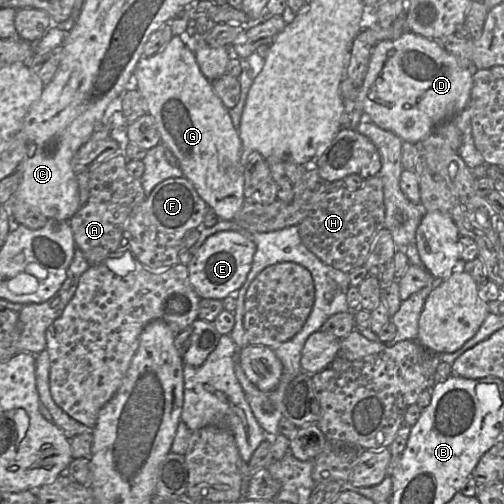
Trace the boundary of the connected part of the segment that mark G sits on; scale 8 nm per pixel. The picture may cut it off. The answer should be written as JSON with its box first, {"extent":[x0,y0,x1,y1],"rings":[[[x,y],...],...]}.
{"extent":[132,36,256,221],"rings":[[[173,36],[171,40],[167,43],[167,45],[158,53],[150,57],[142,56],[141,59],[136,64],[135,69],[133,71],[132,85],[134,85],[140,91],[142,96],[145,98],[147,102],[147,106],[148,106],[148,113],[154,117],[156,126],[160,133],[161,143],[166,148],[168,148],[178,159],[179,167],[181,168],[184,174],[183,177],[186,177],[193,184],[200,198],[204,200],[206,204],[208,205],[208,207],[211,208],[215,212],[215,214],[219,218],[219,221],[220,220],[225,220],[225,221],[231,220],[232,221],[235,215],[241,209],[245,201],[244,171],[248,163],[248,155],[249,153],[256,152],[256,151],[243,149],[242,142],[239,137],[239,133],[233,126],[233,123],[232,123],[232,120],[229,114],[230,109],[227,109],[225,107],[221,99],[215,93],[212,87],[212,82],[209,81],[201,72],[199,65],[196,61],[195,54],[190,49],[187,42],[184,42],[180,36]]]}

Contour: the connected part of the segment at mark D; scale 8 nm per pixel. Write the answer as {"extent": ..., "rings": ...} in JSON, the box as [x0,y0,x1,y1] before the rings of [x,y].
{"extent":[359,31,473,143],"rings":[[[410,31],[372,48],[359,101],[369,122],[390,131],[403,141],[417,143],[436,127],[453,119],[469,104],[473,72],[462,67],[439,41]]]}

